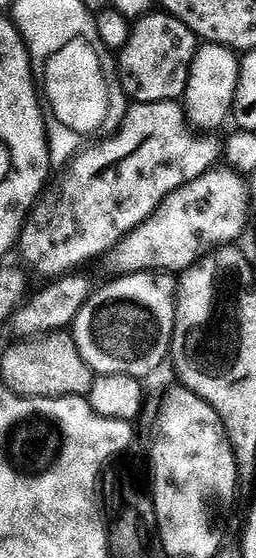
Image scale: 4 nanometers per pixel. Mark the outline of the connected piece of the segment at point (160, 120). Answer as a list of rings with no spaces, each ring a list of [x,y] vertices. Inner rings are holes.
[[[178,101],[150,104],[133,102],[128,106],[129,113],[126,114],[117,136],[103,141],[98,148],[89,148],[86,152],[79,153],[65,176],[65,184],[58,188],[46,187],[21,230],[19,253],[26,260],[24,263],[31,264],[49,276],[48,278],[70,273],[75,270],[71,268],[85,264],[96,256],[104,257],[129,232],[155,214],[157,207],[173,191],[199,178],[218,163],[217,159],[222,159],[222,141],[219,142],[213,137],[216,135],[198,134],[194,131],[184,107]]]

